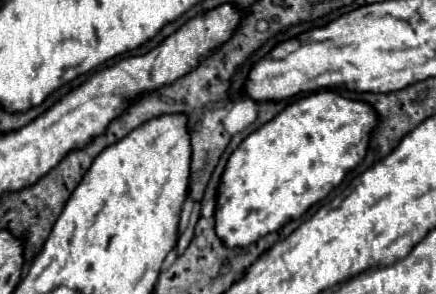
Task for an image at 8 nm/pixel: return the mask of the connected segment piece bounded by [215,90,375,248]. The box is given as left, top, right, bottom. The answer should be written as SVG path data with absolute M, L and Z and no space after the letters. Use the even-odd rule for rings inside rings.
M315 92L291 102L279 116L251 132L229 156L217 184L215 232L227 248L249 246L269 232L279 230L291 220L301 218L313 204L327 198L339 186L349 170L353 170L367 152L367 132L375 124L375 112L363 102L345 100L335 92Z

